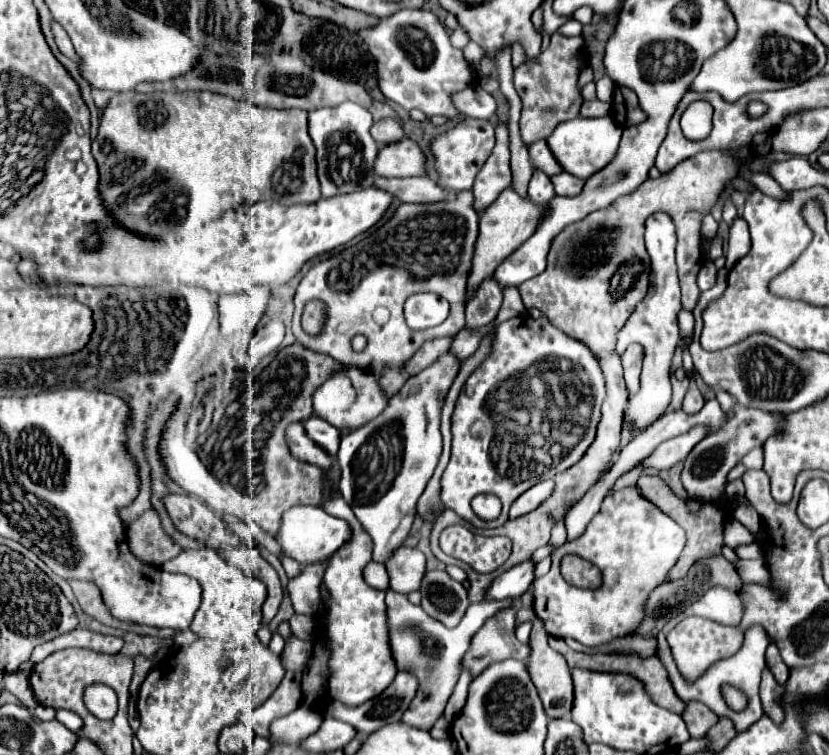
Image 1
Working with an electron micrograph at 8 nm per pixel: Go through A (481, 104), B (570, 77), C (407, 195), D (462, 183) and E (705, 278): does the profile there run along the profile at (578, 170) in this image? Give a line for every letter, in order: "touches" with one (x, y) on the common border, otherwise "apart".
A: apart
B: touches (558, 124)
C: apart
D: apart
E: apart

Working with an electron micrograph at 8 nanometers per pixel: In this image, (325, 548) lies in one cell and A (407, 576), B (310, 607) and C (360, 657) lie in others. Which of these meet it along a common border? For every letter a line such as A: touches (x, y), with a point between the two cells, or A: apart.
A: apart
B: touches (315, 563)
C: touches (343, 520)

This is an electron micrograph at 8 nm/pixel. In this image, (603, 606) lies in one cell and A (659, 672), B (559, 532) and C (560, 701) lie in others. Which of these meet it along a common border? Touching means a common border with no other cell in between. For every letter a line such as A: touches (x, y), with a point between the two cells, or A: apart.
A: touches (557, 637)
B: touches (559, 546)
C: touches (543, 625)

